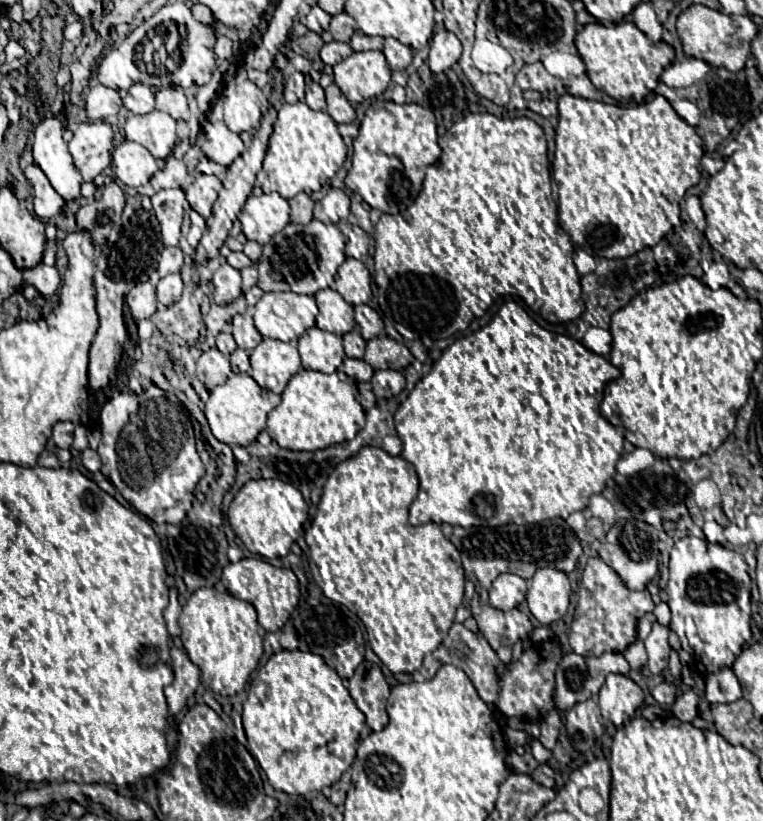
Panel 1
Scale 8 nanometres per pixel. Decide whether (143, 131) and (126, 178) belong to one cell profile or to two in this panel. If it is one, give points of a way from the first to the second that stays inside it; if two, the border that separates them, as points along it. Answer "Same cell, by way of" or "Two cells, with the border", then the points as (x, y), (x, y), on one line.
Two cells, with the border (125, 139), (147, 148), (156, 158), (156, 161), (160, 163)

